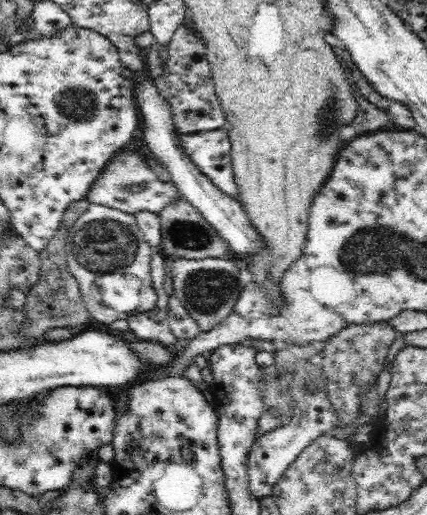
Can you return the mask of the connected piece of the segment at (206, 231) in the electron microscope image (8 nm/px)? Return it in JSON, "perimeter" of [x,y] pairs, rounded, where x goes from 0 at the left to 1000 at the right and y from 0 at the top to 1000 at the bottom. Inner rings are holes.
{"perimeter":[[[436,384],[412,386],[375,414],[375,441],[379,447],[377,491],[405,503],[478,503],[480,499],[529,501],[543,499],[539,478],[529,466],[501,449],[473,416]]]}

